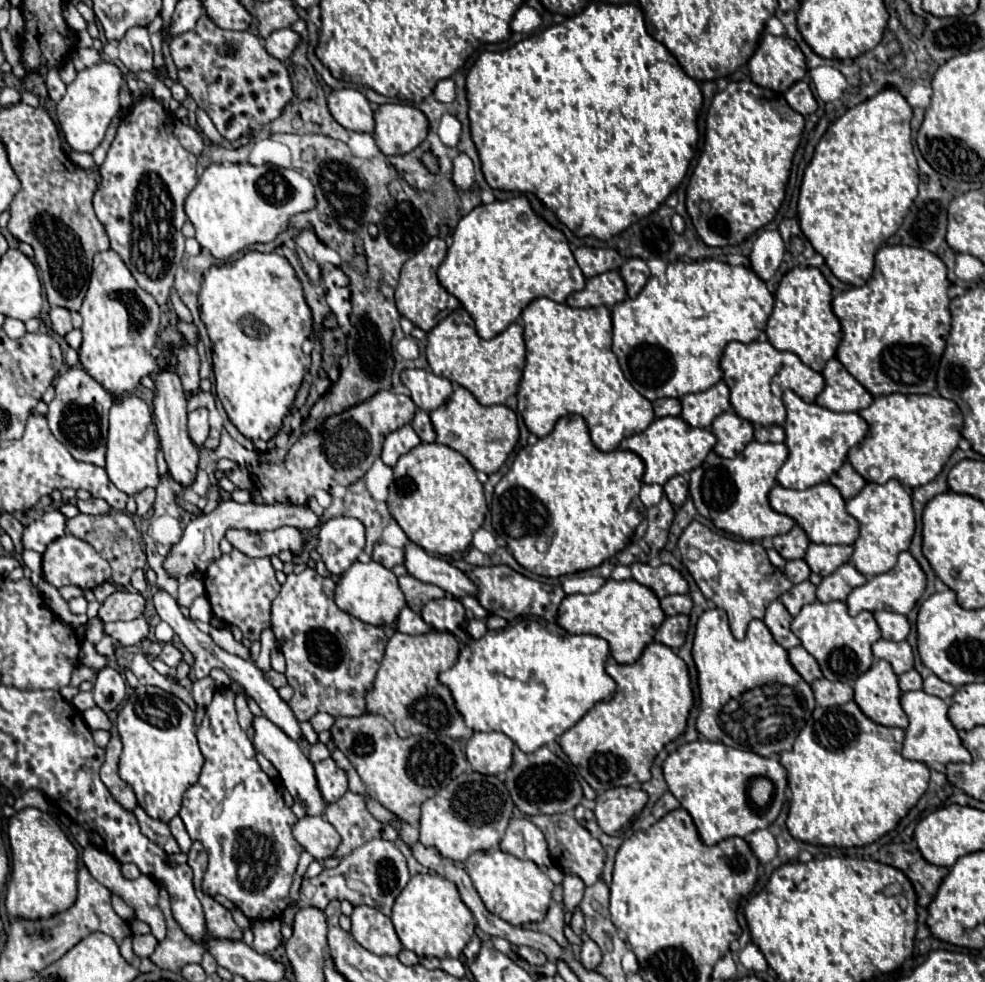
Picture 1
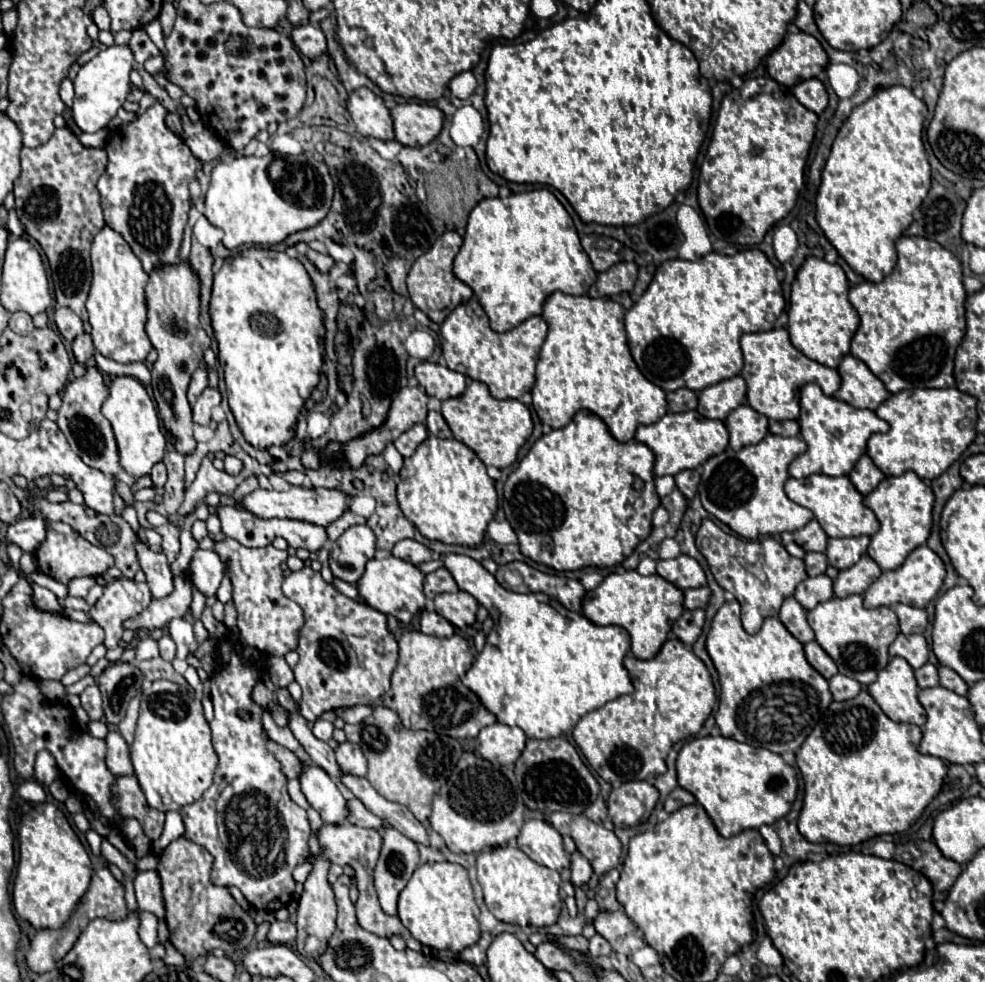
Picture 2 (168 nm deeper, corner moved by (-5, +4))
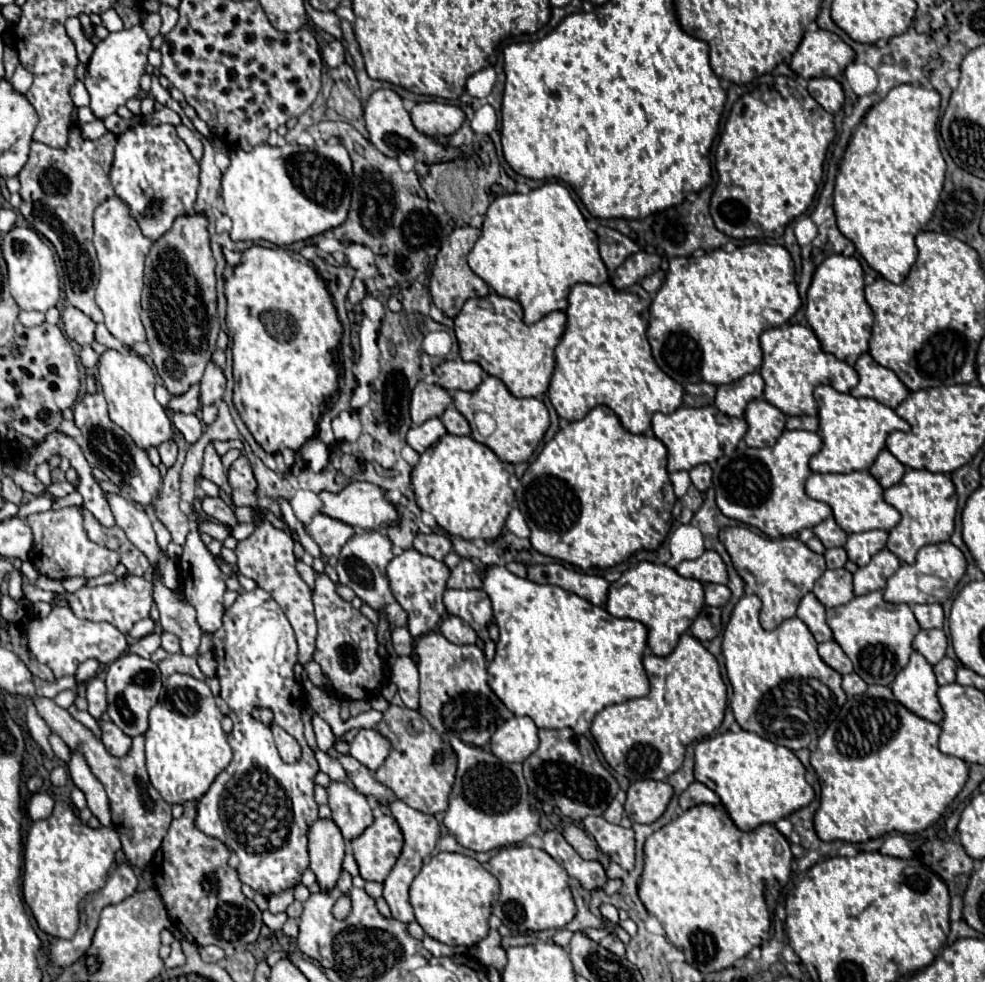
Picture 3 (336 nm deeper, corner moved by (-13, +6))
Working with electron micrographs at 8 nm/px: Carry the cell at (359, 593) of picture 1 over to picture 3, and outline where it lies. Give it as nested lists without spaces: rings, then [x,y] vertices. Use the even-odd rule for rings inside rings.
[[[407,549],[389,563],[387,577],[391,583],[391,591],[395,593],[395,599],[409,613],[407,627],[413,639],[429,633],[441,623],[441,619],[445,617],[443,591],[447,589],[447,579],[449,579],[449,567],[443,561],[437,561],[415,549]]]

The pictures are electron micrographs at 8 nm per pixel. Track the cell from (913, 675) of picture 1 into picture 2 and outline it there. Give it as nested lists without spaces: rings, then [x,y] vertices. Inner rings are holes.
[[[925,663],[923,667],[919,667],[915,671],[915,679],[917,679],[917,685],[923,689],[923,687],[937,687],[939,685],[939,675],[937,675],[937,667],[931,665],[931,663]]]

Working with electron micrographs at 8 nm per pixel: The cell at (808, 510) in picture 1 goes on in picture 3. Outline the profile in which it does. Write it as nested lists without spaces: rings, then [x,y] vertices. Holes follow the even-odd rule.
[[[851,471],[851,473],[811,473],[807,479],[807,493],[817,499],[825,501],[835,515],[835,521],[845,533],[859,533],[871,529],[893,529],[901,515],[899,511],[883,499],[883,487],[869,471]]]

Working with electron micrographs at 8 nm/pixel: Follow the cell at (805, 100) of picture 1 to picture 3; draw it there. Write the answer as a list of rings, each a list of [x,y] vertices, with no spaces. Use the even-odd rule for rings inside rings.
[[[817,77],[809,79],[809,93],[815,97],[815,101],[829,113],[837,113],[845,101],[843,87],[831,77]]]

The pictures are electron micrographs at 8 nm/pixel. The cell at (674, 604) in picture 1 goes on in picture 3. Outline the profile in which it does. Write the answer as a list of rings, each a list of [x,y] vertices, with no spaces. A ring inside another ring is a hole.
[[[707,583],[705,585],[705,603],[711,607],[723,607],[731,597],[731,591],[727,585],[717,585],[717,583]]]

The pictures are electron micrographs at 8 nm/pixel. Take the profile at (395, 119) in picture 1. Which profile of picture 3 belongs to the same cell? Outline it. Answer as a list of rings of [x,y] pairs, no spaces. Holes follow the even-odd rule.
[[[427,101],[417,103],[411,109],[411,119],[415,129],[421,133],[427,133],[431,137],[441,135],[453,135],[465,121],[463,109],[451,103],[439,103],[439,101]]]

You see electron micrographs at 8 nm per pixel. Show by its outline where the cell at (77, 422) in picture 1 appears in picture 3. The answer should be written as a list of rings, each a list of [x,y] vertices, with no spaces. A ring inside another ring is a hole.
[[[103,393],[85,395],[81,401],[75,403],[73,415],[75,415],[75,425],[83,431],[81,443],[85,447],[81,447],[81,449],[87,457],[89,465],[101,469],[115,485],[121,487],[123,495],[127,495],[131,501],[135,501],[143,509],[151,507],[159,497],[159,487],[161,487],[159,469],[149,461],[147,451],[143,447],[137,447],[135,441],[119,425],[115,425],[109,419],[107,401],[105,401]]]

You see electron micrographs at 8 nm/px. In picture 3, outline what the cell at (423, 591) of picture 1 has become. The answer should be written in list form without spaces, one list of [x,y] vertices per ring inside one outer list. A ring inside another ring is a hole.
[[[461,559],[461,563],[451,571],[447,585],[451,589],[481,589],[485,565],[477,565],[471,559]],[[479,571],[479,573],[477,573]]]

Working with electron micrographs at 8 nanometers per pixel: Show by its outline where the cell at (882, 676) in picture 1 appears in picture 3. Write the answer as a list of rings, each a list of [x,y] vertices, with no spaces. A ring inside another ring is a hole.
[[[913,651],[909,665],[899,673],[891,689],[897,701],[911,709],[915,715],[937,725],[943,721],[943,709],[937,699],[939,685],[933,673],[933,665],[927,663],[921,653]]]

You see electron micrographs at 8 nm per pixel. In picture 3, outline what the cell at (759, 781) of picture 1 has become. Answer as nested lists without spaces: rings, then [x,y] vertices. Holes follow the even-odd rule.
[[[743,729],[737,733],[727,731],[717,737],[703,739],[695,745],[695,779],[713,789],[721,797],[725,809],[729,811],[731,819],[741,831],[753,831],[759,825],[777,823],[781,817],[789,817],[791,813],[807,807],[815,799],[813,787],[805,781],[805,767],[791,749],[771,743]]]

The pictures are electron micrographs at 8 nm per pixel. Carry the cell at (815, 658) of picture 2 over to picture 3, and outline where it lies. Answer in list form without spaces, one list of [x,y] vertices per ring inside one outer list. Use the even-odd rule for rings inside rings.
[[[825,641],[819,645],[819,655],[821,659],[833,667],[837,673],[845,675],[845,673],[853,673],[853,665],[851,665],[851,659],[843,653],[843,649],[839,647],[837,641]]]

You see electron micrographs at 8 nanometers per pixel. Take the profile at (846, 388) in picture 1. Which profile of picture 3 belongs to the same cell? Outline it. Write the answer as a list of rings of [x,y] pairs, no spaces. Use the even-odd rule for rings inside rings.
[[[869,353],[857,359],[855,371],[859,373],[859,385],[851,391],[853,397],[871,397],[895,409],[909,395],[899,377],[891,369],[881,367]]]

